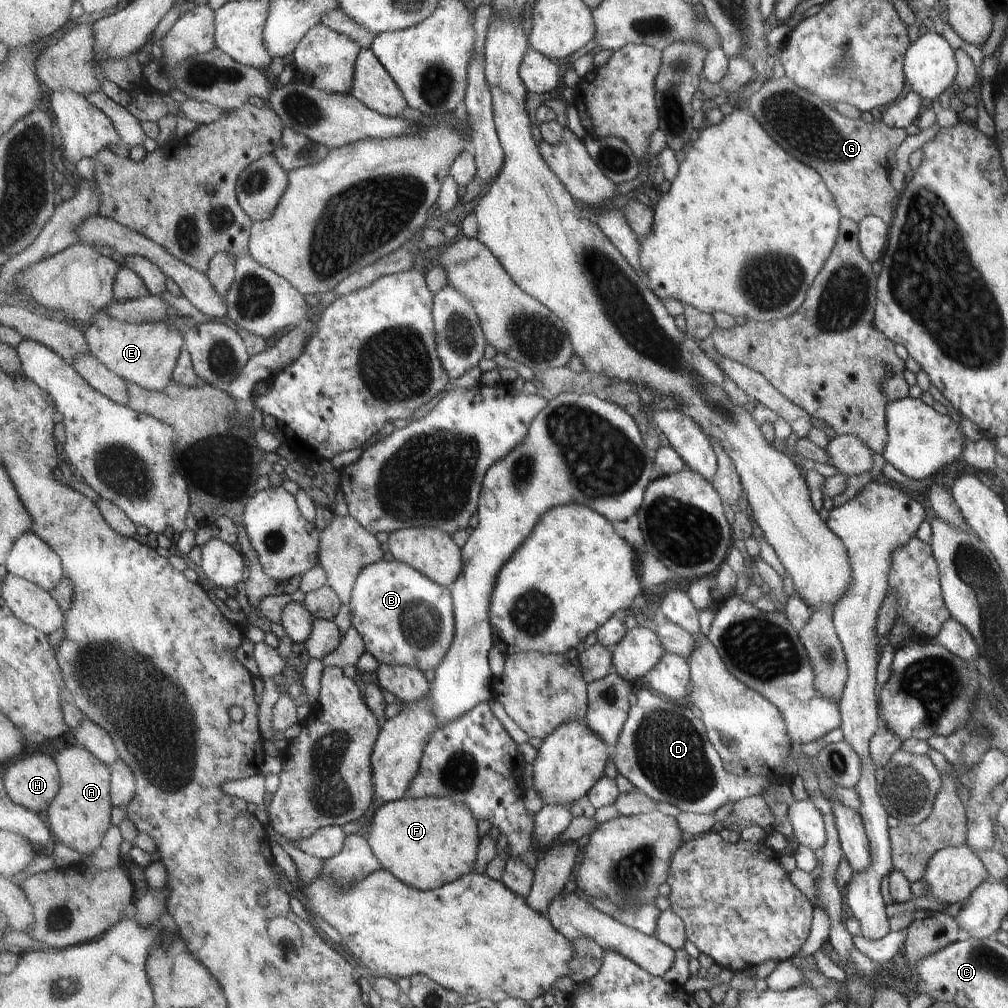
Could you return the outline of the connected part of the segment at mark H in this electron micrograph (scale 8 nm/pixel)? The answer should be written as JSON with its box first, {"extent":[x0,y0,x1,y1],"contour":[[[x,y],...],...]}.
{"extent":[4,753,63,816],"contour":[[[30,753],[18,758],[4,776],[5,785],[9,796],[14,802],[37,812],[41,816],[48,814],[53,802],[61,794],[63,787],[61,768],[56,758],[48,754]]]}

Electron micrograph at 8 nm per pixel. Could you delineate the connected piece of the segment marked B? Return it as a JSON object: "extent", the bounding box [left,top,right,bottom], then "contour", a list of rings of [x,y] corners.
{"extent":[351,561,457,670],"contour":[[[380,561],[367,566],[359,576],[351,602],[353,626],[365,640],[366,650],[391,665],[413,665],[422,669],[436,670],[445,663],[457,639],[457,606],[450,587],[442,586],[411,564],[402,561]]]}

